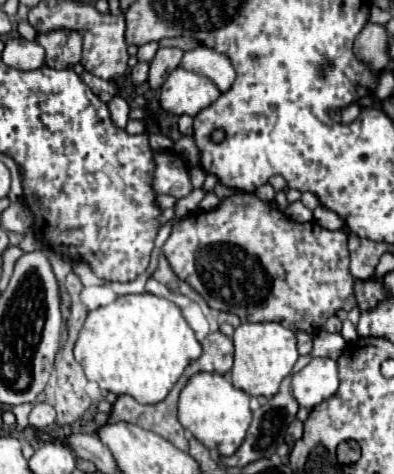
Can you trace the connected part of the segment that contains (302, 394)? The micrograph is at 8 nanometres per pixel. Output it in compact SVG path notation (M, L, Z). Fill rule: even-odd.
M313 358L303 370L291 376L291 392L299 406L307 410L331 398L337 388L337 362L331 358Z

